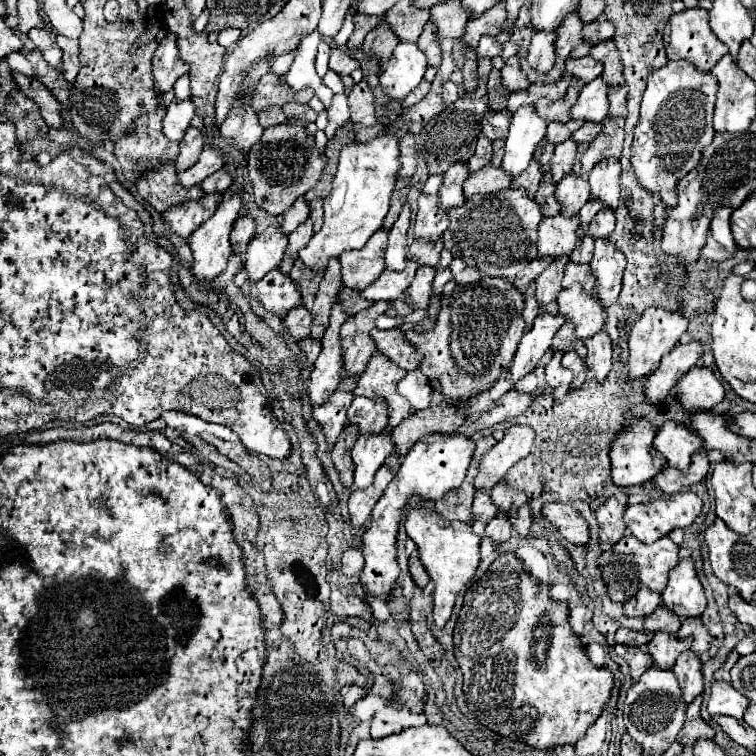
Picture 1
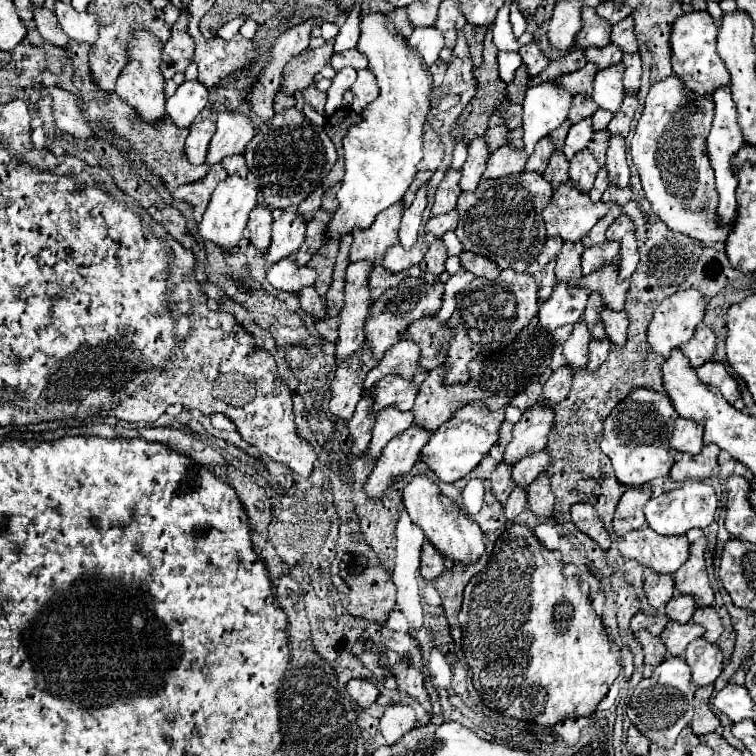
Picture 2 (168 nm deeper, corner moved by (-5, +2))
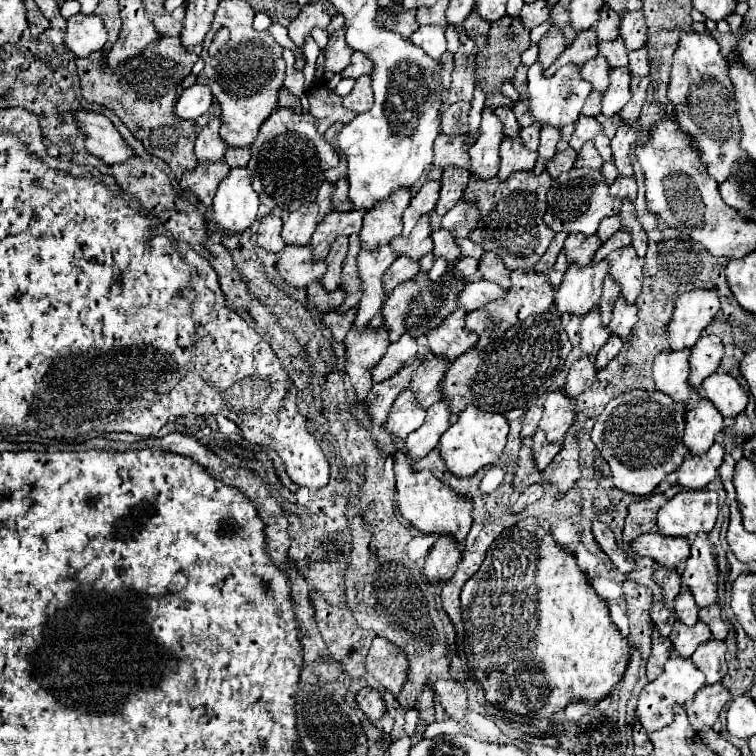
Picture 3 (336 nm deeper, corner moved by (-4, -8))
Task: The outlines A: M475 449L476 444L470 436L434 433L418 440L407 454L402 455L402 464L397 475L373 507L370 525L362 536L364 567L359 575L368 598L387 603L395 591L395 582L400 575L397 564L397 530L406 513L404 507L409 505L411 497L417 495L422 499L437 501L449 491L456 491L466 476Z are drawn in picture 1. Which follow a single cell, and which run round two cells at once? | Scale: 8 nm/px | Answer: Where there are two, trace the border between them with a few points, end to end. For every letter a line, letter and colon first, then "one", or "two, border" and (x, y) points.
A: one

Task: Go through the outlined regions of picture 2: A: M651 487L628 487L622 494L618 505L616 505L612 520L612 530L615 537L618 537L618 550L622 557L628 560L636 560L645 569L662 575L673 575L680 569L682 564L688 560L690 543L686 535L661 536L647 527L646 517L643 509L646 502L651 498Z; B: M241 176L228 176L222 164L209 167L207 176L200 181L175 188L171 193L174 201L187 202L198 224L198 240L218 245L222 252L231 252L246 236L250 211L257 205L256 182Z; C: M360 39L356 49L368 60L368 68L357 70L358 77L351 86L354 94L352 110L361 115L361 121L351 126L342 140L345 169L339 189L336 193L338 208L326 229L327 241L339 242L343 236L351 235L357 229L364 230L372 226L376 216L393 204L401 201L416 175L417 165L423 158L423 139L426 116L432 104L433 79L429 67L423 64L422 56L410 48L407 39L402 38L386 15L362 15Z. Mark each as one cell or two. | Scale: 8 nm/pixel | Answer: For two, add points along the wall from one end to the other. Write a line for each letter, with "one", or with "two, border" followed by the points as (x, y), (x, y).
A: two, border (646, 527), (633, 529), (618, 537)
B: two, border (228, 176), (213, 190), (198, 224)
C: two, border (367, 68), (374, 75), (378, 93), (365, 107), (361, 115)

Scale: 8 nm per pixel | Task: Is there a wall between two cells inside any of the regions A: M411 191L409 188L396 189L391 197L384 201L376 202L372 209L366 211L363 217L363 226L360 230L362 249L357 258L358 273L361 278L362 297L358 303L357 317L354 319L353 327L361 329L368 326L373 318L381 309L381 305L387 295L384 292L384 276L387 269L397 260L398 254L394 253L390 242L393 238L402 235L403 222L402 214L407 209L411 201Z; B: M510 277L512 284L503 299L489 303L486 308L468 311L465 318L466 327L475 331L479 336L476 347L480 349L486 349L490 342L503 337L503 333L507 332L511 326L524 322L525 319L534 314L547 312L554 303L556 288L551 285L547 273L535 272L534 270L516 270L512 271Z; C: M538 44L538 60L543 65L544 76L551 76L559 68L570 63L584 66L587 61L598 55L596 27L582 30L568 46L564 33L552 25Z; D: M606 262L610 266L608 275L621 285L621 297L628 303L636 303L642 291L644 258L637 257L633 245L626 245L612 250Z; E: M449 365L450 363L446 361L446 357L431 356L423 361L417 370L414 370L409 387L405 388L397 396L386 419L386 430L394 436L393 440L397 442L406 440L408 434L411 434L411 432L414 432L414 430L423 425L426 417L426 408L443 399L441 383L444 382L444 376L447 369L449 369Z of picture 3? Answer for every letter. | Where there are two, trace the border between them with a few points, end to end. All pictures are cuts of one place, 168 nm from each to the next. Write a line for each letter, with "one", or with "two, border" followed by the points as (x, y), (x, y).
A: two, border (389, 243), (378, 245), (373, 249), (362, 249)
B: one
C: two, border (568, 47), (555, 59), (544, 69)
D: one
E: two, border (409, 386), (414, 393), (416, 401), (425, 409)

